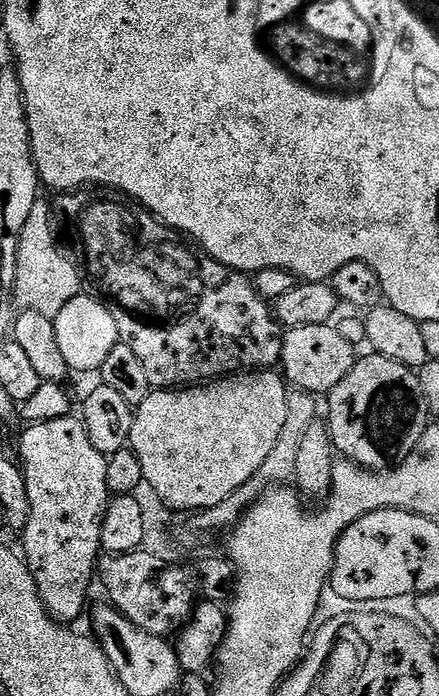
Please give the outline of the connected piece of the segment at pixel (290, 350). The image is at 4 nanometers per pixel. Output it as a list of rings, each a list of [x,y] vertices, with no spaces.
[[[331,323],[322,326],[298,326],[283,333],[284,345],[279,367],[282,375],[293,389],[313,394],[327,394],[332,391],[346,374],[356,365],[357,349]]]

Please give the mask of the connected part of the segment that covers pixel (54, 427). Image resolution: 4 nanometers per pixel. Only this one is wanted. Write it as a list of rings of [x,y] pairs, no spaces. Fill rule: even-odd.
[[[69,414],[51,420],[50,422],[42,422],[41,424],[28,424],[25,432],[20,436],[20,456],[19,463],[22,465],[24,472],[26,494],[29,496],[29,518],[22,531],[24,537],[24,552],[22,548],[22,559],[28,565],[30,574],[36,583],[36,593],[40,595],[40,601],[44,604],[44,609],[52,616],[57,624],[65,626],[75,625],[75,620],[84,612],[84,603],[88,600],[88,587],[94,584],[94,577],[98,572],[98,561],[102,555],[100,546],[100,527],[104,521],[104,509],[108,507],[110,493],[106,486],[106,466],[108,465],[108,456],[105,453],[94,450],[94,442],[90,442],[88,431],[84,428],[83,419],[77,418],[75,415]]]

